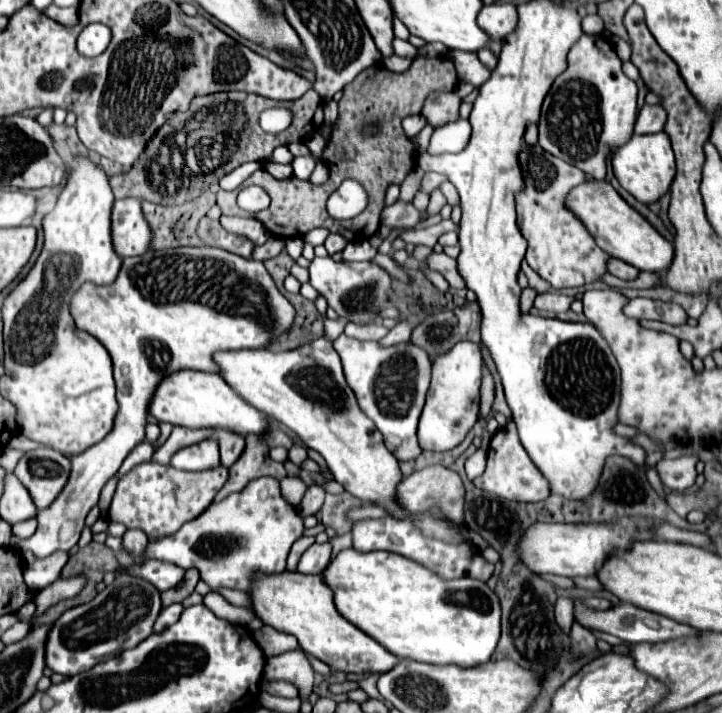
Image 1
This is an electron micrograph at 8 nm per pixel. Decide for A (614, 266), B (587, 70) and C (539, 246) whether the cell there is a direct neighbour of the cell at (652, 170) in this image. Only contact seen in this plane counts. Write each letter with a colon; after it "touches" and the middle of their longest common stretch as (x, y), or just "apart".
A: apart
B: touches (621, 145)
C: apart

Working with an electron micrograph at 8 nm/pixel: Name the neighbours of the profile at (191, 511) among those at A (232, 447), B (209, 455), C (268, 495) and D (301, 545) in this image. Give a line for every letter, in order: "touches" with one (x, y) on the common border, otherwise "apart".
A: touches (224, 466)
B: touches (193, 470)
C: touches (182, 524)
D: apart

